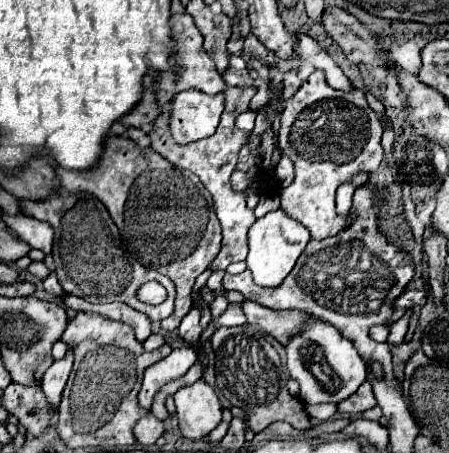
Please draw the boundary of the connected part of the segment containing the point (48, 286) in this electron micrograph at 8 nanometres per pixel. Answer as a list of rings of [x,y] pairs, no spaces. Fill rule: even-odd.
[[[50,271],[48,277],[42,279],[42,287],[44,287],[48,293],[52,293],[52,295],[64,295],[64,291],[62,291],[62,287],[60,287],[54,271]]]

